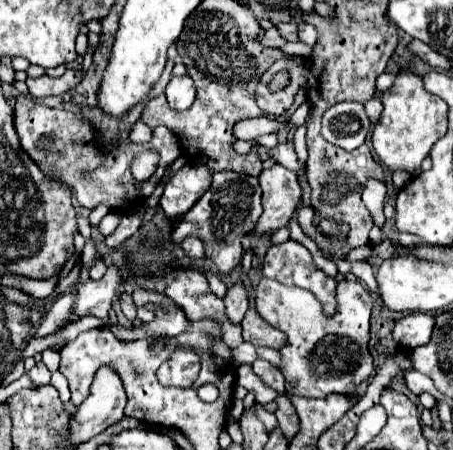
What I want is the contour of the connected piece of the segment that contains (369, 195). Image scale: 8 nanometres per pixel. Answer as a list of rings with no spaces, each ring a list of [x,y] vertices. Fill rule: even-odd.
[[[369,179],[369,181],[365,183],[363,203],[365,203],[365,207],[371,211],[373,221],[375,221],[375,225],[379,225],[379,227],[383,227],[383,223],[385,223],[385,215],[383,215],[385,193],[387,193],[387,189],[385,189],[385,185],[383,185],[381,181]]]

